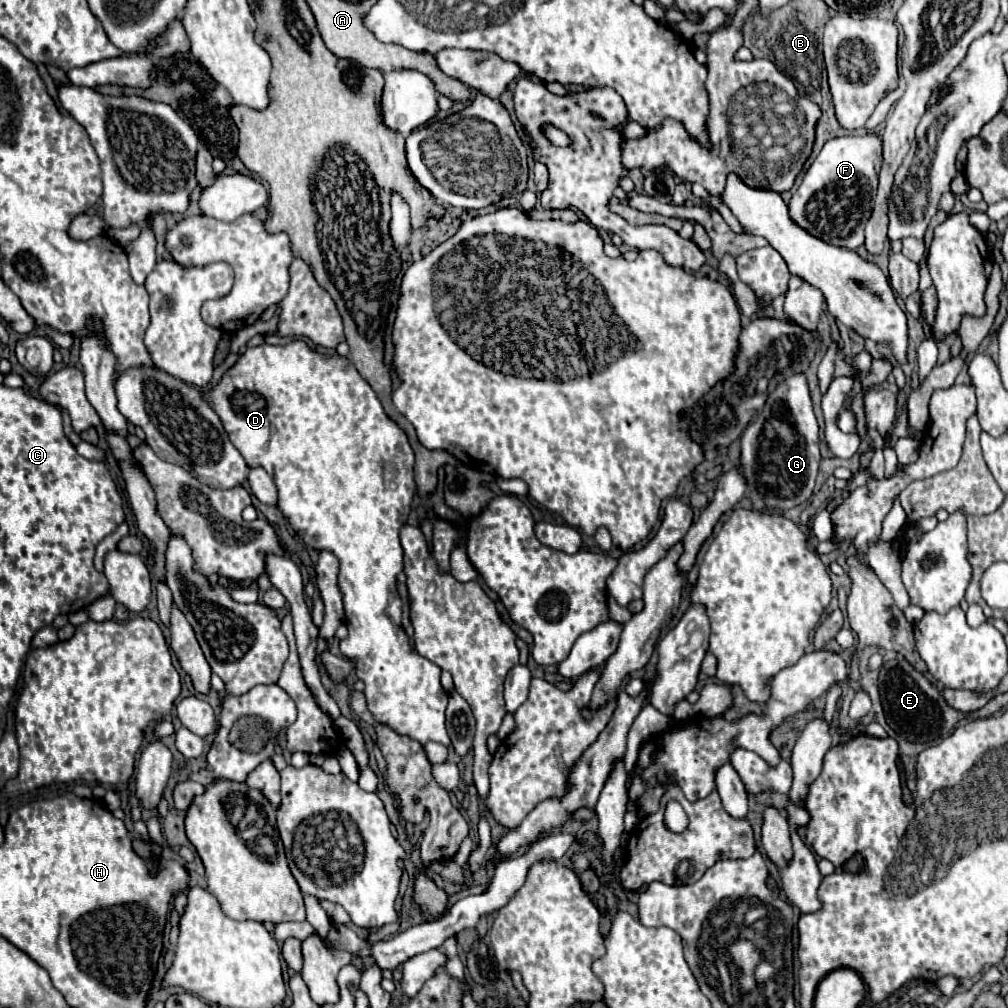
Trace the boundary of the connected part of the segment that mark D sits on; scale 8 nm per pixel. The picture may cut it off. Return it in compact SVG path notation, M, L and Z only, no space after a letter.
M292 340L292 342L282 344L282 346L262 344L262 346L248 348L244 354L240 354L238 362L220 378L220 382L216 386L198 388L198 392L212 406L212 410L220 416L220 420L224 424L224 430L228 432L232 444L238 448L238 452L244 456L244 460L250 464L250 468L252 466L262 466L272 476L274 484L278 488L278 508L286 516L286 520L290 522L290 526L296 530L296 534L302 539L304 544L312 546L312 548L318 548L318 550L330 550L340 560L338 588L340 588L340 592L344 596L346 626L348 626L348 632L350 632L348 638L340 642L340 652L344 656L348 656L348 658L356 658L358 660L356 674L366 684L364 694L366 694L366 700L368 700L368 710L374 714L374 718L378 722L390 726L392 730L396 730L400 734L408 734L410 738L418 740L420 744L426 744L426 742L434 740L434 742L440 742L440 744L448 746L450 738L448 738L448 732L444 728L448 694L440 686L440 668L410 648L408 636L406 636L406 632L400 626L402 602L400 602L398 592L396 592L396 576L402 572L402 546L400 546L400 540L398 540L398 530L400 530L400 526L406 522L406 518L410 514L410 504L412 504L412 498L414 498L414 492L416 492L416 482L414 482L414 474L412 474L414 452L412 452L412 448L408 444L406 434L384 412L380 400L376 398L376 392L360 376L360 372L354 368L354 364L348 358L342 358L342 356L332 356L332 358L320 356L318 352L310 350L304 340Z

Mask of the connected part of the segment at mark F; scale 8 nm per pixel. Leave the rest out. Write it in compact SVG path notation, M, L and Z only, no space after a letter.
M874 132L828 140L790 198L792 220L824 242L842 248L860 248L864 244L864 226L872 214L872 200L876 200L880 156L880 134Z

